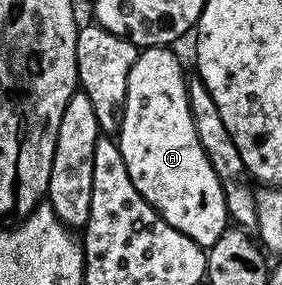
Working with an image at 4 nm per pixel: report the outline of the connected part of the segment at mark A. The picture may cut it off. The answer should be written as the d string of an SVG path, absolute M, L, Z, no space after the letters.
M171 47L145 48L137 55L134 66L130 66L118 143L122 158L126 158L126 170L130 174L130 182L134 182L134 190L138 190L138 194L142 194L142 198L150 202L150 206L154 206L160 217L174 226L174 230L182 230L186 238L207 250L230 227L226 198L222 194L222 182L218 182L218 174L214 174L214 166L210 166L206 150L202 150L202 142L198 142L198 130L194 130L194 118L190 114L186 71L172 51Z

